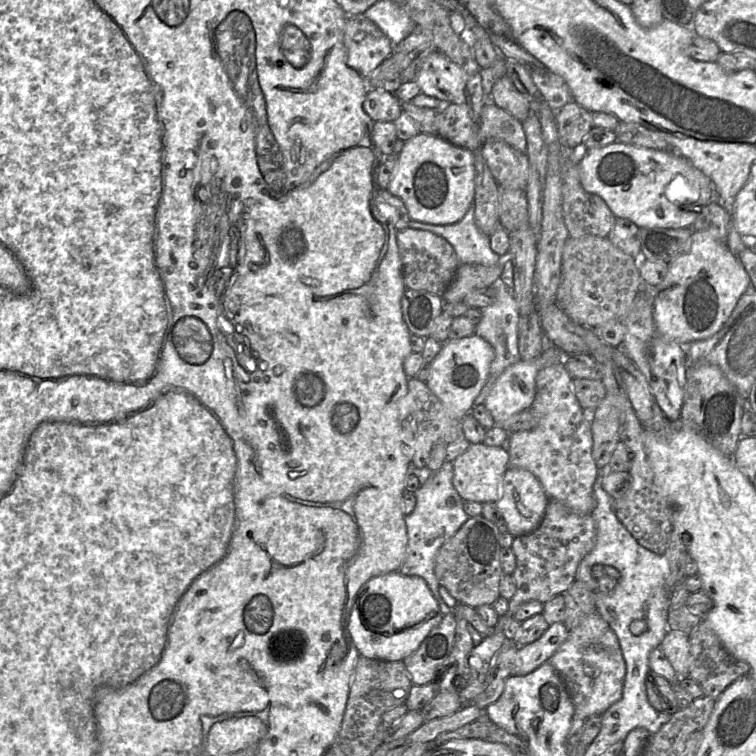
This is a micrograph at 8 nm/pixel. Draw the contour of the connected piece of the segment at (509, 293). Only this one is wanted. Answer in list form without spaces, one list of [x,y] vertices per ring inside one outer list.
[[[500,278],[497,279],[489,289],[494,289],[495,295],[490,305],[479,308],[482,311],[482,319],[476,325],[475,335],[484,338],[491,344],[494,350],[494,358],[490,365],[488,380],[475,399],[475,405],[485,404],[485,400],[493,388],[497,377],[500,376],[506,368],[521,360],[518,348],[518,321],[520,312],[513,290],[507,287]]]

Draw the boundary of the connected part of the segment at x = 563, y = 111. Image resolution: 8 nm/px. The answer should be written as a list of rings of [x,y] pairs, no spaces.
[[[574,100],[556,112],[555,120],[559,141],[565,148],[581,146],[585,137],[593,128],[592,112],[580,106]]]

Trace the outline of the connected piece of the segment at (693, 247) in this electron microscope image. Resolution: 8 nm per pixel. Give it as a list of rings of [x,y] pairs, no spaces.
[[[694,230],[687,250],[668,264],[666,277],[656,286],[653,302],[656,335],[683,346],[710,338],[721,329],[740,297],[750,287],[747,272],[727,244],[709,232]]]

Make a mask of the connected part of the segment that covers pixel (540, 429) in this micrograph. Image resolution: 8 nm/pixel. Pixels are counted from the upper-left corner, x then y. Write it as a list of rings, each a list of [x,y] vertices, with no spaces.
[[[560,360],[543,367],[538,372],[535,398],[530,409],[540,415],[539,422],[531,430],[521,430],[509,435],[505,449],[509,455],[509,467],[530,471],[540,481],[549,500],[559,501],[573,512],[584,515],[592,514],[595,509],[594,484],[599,474],[599,468],[592,456],[591,423],[587,420],[584,409],[574,394],[572,381],[573,379]]]

